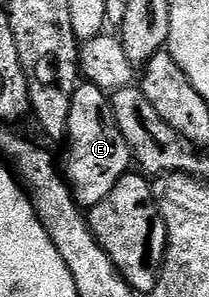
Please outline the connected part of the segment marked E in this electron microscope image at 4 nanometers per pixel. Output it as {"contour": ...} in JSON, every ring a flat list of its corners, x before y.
{"contour":[[89,81,80,83,72,98,65,137,66,143,69,142,69,163,66,166,64,163,63,173,73,189,75,200,83,208,99,204,99,200,119,184,121,177,130,173,133,162,127,140,123,139,115,124,109,99,106,91]]}

